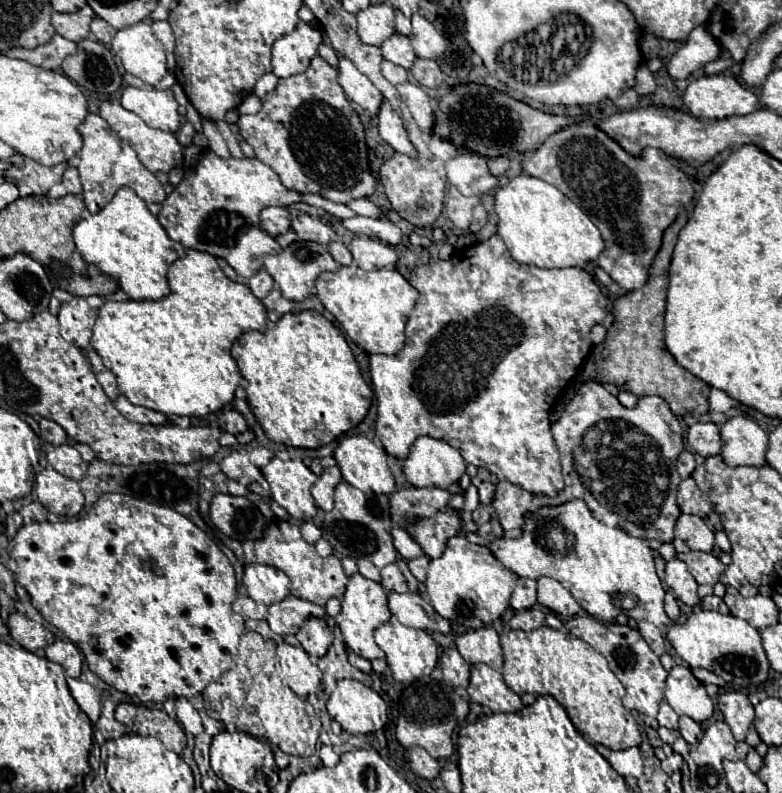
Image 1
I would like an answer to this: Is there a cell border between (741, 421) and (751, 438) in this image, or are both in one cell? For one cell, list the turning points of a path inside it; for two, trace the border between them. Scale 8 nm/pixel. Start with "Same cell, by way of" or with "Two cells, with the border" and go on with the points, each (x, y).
Same cell, by way of (745, 430)

